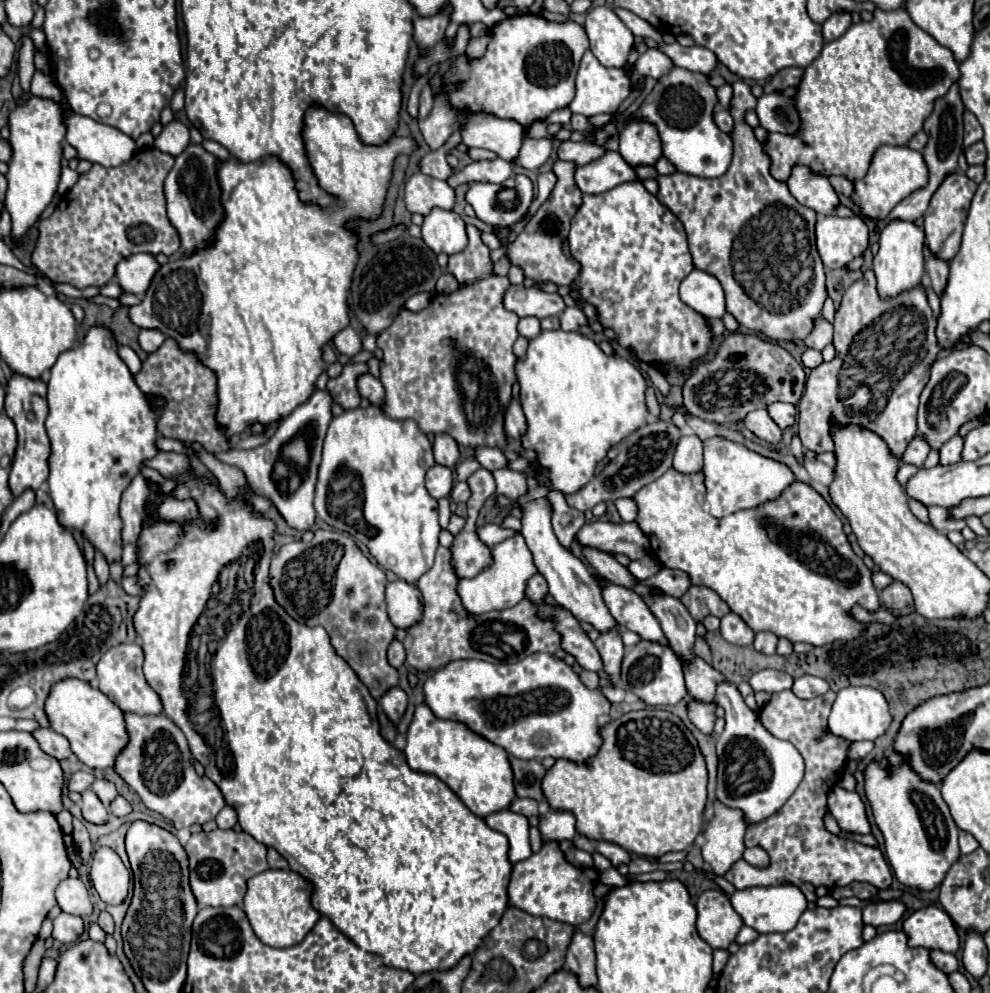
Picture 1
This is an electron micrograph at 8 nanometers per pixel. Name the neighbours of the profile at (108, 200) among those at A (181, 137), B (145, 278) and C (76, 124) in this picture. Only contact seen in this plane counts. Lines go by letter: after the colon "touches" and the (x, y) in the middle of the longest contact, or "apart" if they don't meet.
A: touches (164, 152)
B: touches (128, 257)
C: touches (115, 166)

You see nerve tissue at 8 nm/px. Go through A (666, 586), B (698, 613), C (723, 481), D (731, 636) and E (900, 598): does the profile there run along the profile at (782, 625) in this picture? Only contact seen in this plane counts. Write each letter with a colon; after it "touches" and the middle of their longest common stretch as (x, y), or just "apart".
A: touches (682, 570)
B: touches (716, 592)
C: touches (740, 509)
D: touches (743, 621)
E: touches (880, 599)

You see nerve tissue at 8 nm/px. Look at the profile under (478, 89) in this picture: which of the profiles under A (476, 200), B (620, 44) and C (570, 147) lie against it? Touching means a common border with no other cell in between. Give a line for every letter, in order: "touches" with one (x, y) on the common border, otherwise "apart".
A: apart
B: touches (587, 36)
C: apart

